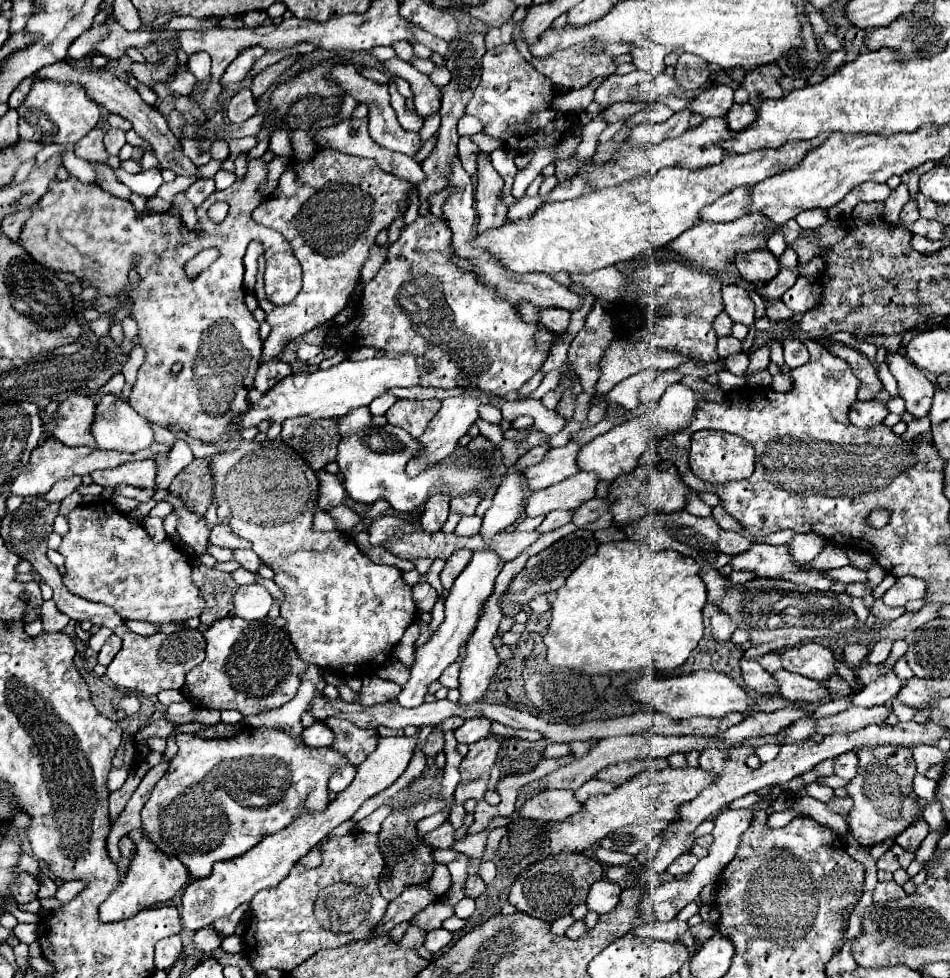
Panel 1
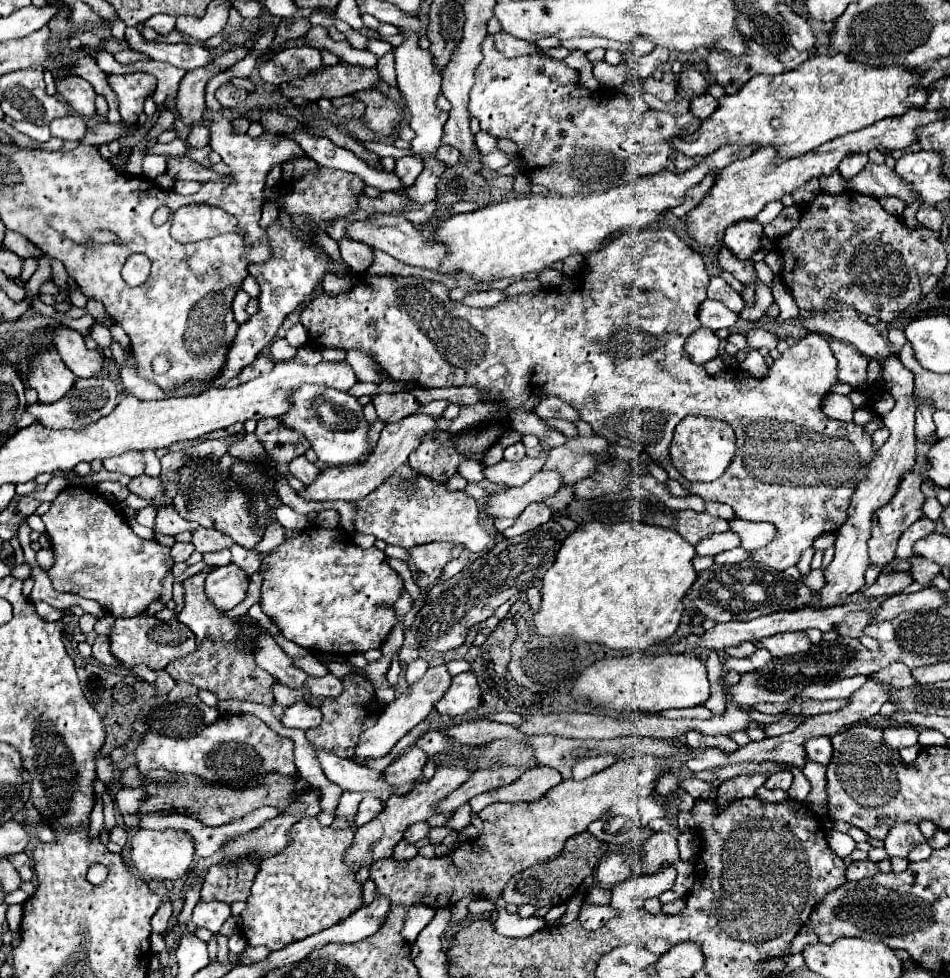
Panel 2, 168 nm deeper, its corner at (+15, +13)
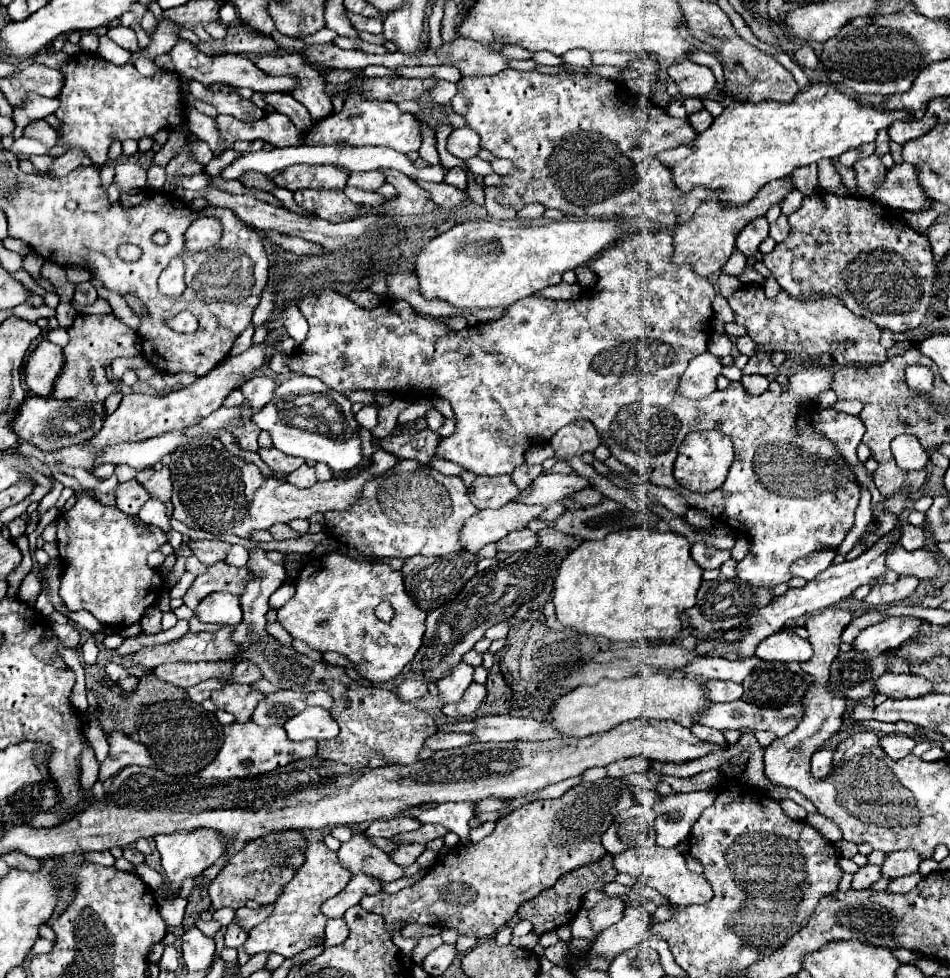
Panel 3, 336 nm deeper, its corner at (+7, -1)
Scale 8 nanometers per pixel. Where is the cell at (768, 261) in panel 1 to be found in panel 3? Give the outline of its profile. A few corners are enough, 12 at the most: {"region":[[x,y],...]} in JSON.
{"region":[[757,216],[737,236],[737,248],[753,256],[767,238],[769,224]]}

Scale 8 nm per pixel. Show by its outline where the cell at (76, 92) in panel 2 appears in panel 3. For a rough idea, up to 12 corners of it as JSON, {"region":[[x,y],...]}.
{"region":[[67,56],[65,148],[107,162],[113,140],[187,120],[179,74]]}

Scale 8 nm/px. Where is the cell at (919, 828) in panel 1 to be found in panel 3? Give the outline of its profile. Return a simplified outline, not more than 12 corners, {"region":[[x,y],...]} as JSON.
{"region":[[911,850],[885,854],[881,878],[917,872],[921,856]]}

